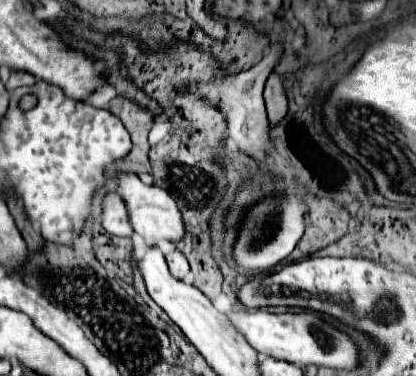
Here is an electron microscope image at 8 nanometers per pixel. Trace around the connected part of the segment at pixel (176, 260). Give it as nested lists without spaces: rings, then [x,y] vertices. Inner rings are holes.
[[[178,249],[170,251],[170,253],[166,255],[166,261],[168,261],[168,267],[170,267],[170,273],[172,273],[172,275],[176,275],[176,277],[180,277],[180,279],[186,279],[186,277],[188,277],[190,265],[188,265],[188,261],[186,261],[186,257],[184,257],[182,251],[178,251]]]

